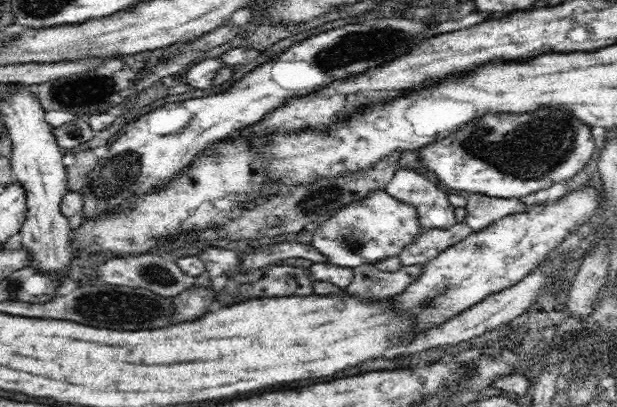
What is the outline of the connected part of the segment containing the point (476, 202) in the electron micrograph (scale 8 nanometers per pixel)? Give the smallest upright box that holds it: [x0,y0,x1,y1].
[465,194,528,232]

